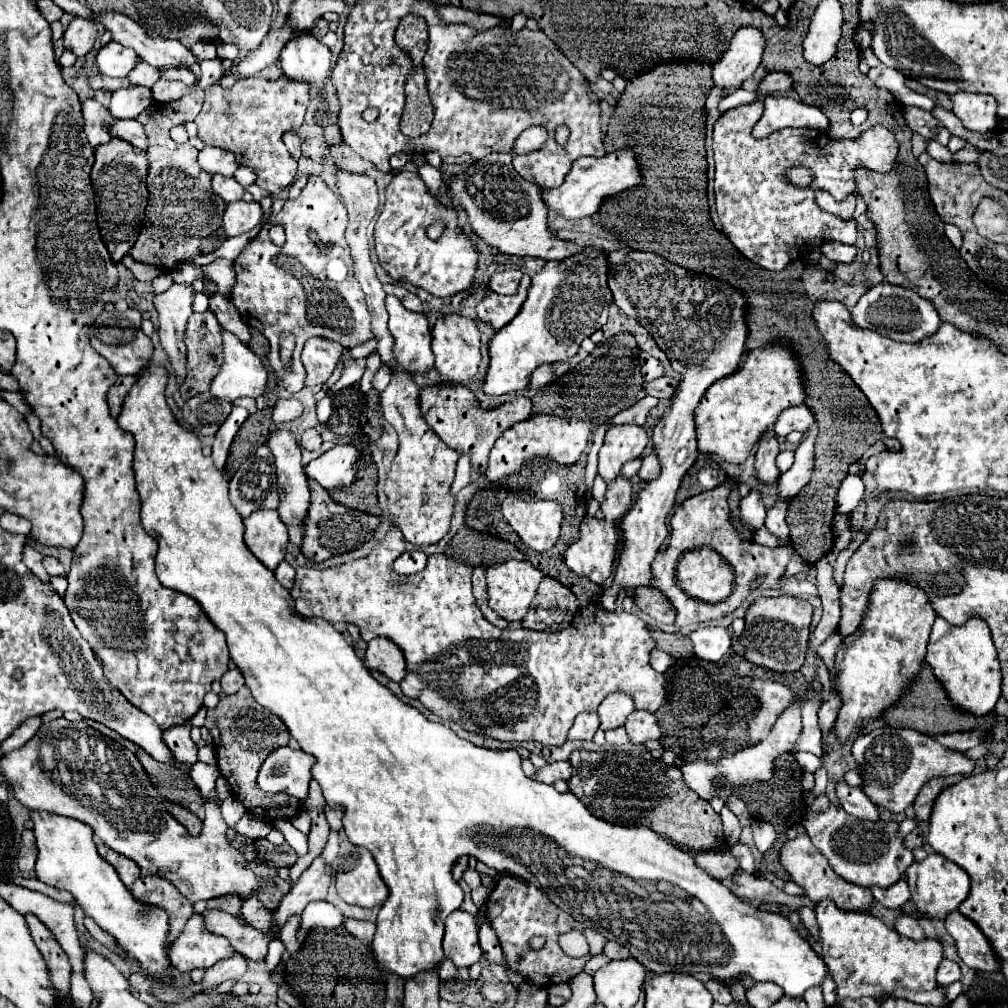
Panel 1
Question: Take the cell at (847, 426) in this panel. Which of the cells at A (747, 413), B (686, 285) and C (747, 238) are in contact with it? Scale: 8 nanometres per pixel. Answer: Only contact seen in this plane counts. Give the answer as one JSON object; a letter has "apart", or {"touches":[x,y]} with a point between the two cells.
{"A":{"touches":[803,371]},"B":{"touches":[707,275]},"C":{"touches":[747,257]}}

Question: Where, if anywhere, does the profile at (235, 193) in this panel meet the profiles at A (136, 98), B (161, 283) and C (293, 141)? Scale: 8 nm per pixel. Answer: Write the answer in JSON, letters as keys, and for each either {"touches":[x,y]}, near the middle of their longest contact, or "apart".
{"A":"apart","B":"apart","C":"apart"}

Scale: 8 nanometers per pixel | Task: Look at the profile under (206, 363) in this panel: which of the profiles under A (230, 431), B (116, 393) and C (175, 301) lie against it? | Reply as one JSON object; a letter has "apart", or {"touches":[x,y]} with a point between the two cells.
{"A":"apart","B":"apart","C":{"touches":[186,350]}}

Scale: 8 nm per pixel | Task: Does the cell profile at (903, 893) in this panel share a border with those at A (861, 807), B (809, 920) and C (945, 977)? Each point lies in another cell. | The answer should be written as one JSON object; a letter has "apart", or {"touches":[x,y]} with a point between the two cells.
{"A":"apart","B":"apart","C":"apart"}

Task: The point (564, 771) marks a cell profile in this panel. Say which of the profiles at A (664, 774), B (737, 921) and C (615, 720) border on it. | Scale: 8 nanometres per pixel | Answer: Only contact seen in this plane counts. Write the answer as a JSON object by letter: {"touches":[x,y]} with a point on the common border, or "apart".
{"A":{"touches":[571,769]},"B":{"touches":[542,781]},"C":"apart"}

